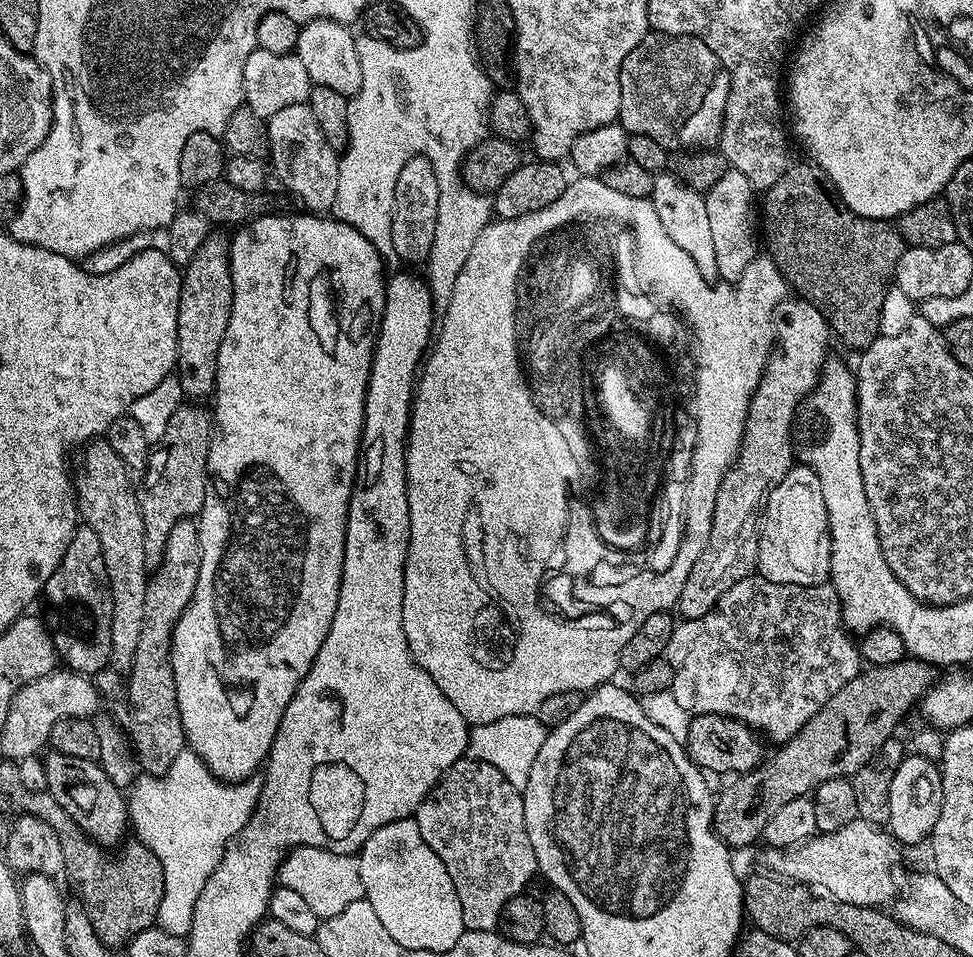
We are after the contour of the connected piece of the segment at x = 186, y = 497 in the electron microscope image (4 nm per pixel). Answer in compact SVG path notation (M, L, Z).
M181 406L174 410L173 417L166 425L165 433L158 443L155 451L149 455L148 466L142 473L142 479L138 484L138 495L140 498L140 509L142 510L142 522L146 534L146 558L149 565L156 566L160 563L160 556L166 546L166 538L170 538L170 530L180 520L199 517L200 511L204 509L204 499L210 491L208 479L208 447L212 445L214 435L214 420L198 408L187 408Z

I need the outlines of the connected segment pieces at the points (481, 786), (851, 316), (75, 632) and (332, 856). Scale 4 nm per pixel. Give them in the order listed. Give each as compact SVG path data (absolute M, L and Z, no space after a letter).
M465 756L458 762L452 764L450 770L448 770L439 783L432 788L430 796L419 804L418 810L414 813L414 819L417 822L418 828L420 828L424 842L432 848L434 854L444 863L448 875L450 875L452 879L456 895L458 895L462 907L462 920L465 931L493 931L499 925L500 915L504 911L506 902L512 897L521 895L527 889L525 887L532 876L535 877L538 872L537 859L534 855L534 846L531 845L530 836L526 833L523 793L518 788L513 787L510 782L507 782L506 776L502 774L496 766L491 766L489 763Z
M803 162L785 167L782 178L774 182L763 193L762 198L762 240L768 243L767 255L776 263L776 269L784 275L791 291L805 296L811 307L824 315L829 329L848 348L863 350L872 345L881 335L880 314L882 302L893 283L896 267L905 250L904 239L895 223L887 220L866 218L854 214L850 206L838 194L834 182L814 162Z
M87 526L77 527L74 538L70 538L70 546L66 546L66 554L62 558L62 562L58 566L58 570L54 570L54 574L50 574L50 578L46 582L44 591L42 593L42 600L48 603L48 616L46 615L46 623L51 631L53 644L56 647L56 652L59 659L67 665L73 672L81 674L93 674L92 672L100 672L103 668L109 667L112 659L112 651L110 650L110 622L112 621L112 591L110 590L110 582L106 574L106 562L102 558L102 542L98 542L98 534L94 534L94 530Z
M293 848L280 862L278 880L287 891L302 897L321 920L334 918L334 914L342 914L350 902L365 899L357 857L328 852L325 848Z

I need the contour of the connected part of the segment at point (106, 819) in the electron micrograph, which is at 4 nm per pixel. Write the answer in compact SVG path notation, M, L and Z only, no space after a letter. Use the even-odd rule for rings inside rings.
M49 751L43 757L46 790L78 822L86 835L101 846L119 845L130 828L128 802L125 793L102 771L97 761L86 758L70 758L61 752Z

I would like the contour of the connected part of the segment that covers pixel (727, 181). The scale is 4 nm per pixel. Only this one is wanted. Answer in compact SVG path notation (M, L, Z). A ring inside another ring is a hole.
M729 168L722 178L705 193L706 215L713 237L714 253L718 278L723 281L739 283L750 262L756 259L758 249L758 202L754 200L756 190L741 171Z

